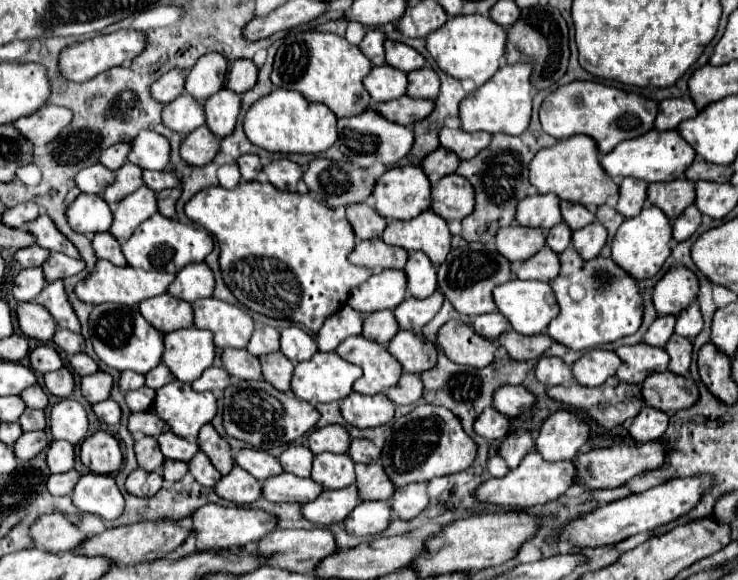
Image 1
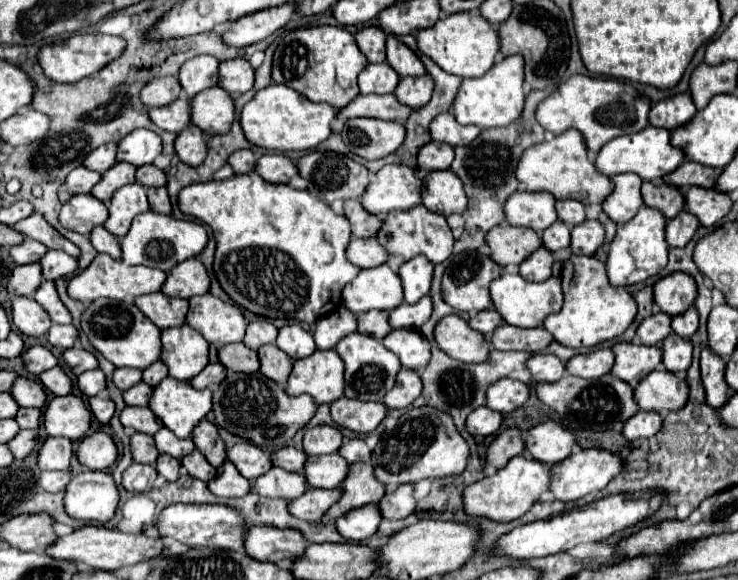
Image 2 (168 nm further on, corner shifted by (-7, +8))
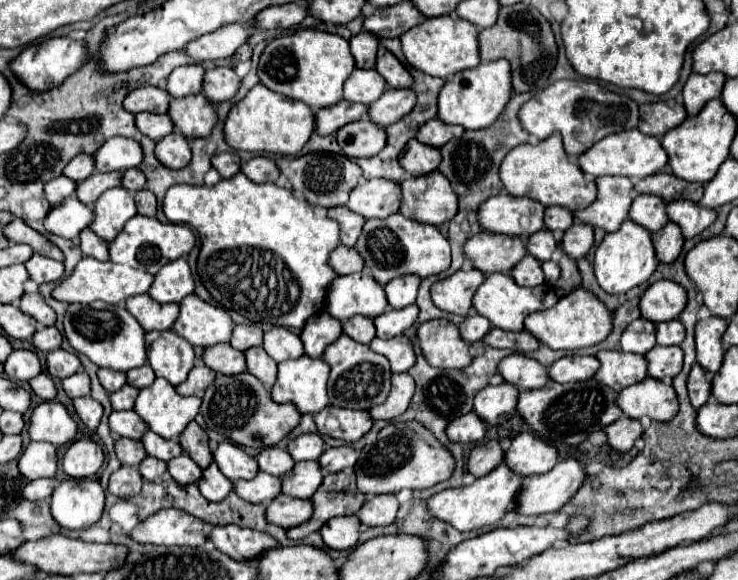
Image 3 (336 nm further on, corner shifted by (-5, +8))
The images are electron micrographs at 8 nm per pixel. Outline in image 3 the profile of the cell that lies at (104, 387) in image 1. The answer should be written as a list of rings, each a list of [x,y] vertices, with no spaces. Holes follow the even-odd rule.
[[[78,371],[62,381],[62,387],[70,399],[90,395],[90,377],[86,371]]]

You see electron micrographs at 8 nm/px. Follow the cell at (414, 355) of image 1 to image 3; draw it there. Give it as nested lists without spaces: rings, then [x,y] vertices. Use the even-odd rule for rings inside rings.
[[[398,335],[392,339],[378,339],[376,337],[370,343],[370,349],[388,357],[394,373],[410,371],[412,365],[416,365],[416,351],[414,351],[412,341],[406,335]]]

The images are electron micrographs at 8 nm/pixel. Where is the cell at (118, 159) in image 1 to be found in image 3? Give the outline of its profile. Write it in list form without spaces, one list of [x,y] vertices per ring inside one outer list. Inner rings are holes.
[[[76,155],[66,167],[64,167],[64,175],[72,177],[74,181],[84,181],[88,175],[92,175],[96,169],[96,159],[94,155]]]

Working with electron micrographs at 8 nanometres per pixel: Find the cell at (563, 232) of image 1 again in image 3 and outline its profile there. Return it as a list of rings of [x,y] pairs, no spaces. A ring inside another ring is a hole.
[[[540,229],[528,239],[528,253],[540,261],[548,261],[556,249],[556,239],[550,229]]]

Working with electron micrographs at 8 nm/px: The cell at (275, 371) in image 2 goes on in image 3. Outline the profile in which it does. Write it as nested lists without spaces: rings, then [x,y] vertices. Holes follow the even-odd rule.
[[[252,347],[246,351],[246,365],[248,365],[248,371],[254,377],[258,377],[268,389],[276,383],[278,363],[262,347]]]

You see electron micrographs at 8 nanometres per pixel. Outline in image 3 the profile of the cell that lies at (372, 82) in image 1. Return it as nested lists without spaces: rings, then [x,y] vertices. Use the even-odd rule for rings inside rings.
[[[354,69],[354,73],[344,83],[344,99],[352,103],[370,105],[386,91],[388,83],[376,69]]]

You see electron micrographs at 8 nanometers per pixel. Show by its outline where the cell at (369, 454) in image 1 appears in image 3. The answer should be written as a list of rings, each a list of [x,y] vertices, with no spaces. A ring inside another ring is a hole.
[[[342,445],[342,447],[326,449],[318,461],[320,461],[322,469],[326,469],[326,471],[330,471],[330,473],[336,473],[336,471],[354,467],[356,461],[358,461],[358,457],[356,457],[356,451],[354,451],[352,447]]]

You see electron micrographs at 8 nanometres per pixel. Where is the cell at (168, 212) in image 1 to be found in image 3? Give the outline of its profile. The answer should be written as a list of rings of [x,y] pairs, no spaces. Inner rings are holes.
[[[142,189],[134,197],[136,197],[136,207],[140,215],[148,215],[148,217],[156,215],[156,195],[152,191]]]

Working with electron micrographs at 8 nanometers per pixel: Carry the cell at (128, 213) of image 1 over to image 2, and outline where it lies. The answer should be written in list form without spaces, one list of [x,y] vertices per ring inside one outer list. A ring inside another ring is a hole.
[[[132,183],[126,185],[122,189],[118,189],[114,193],[114,197],[110,199],[110,207],[108,207],[108,221],[104,223],[104,229],[108,229],[116,239],[122,239],[128,229],[132,219],[138,213],[148,211],[148,197],[146,197],[146,187]]]

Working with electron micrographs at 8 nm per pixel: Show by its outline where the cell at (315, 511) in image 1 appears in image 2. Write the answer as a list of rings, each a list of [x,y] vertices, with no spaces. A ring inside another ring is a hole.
[[[308,489],[302,497],[288,501],[288,509],[294,517],[316,523],[340,499],[340,495],[340,489]]]

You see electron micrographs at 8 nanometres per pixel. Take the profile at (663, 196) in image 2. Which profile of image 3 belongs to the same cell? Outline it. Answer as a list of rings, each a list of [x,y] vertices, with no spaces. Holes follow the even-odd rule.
[[[638,195],[632,201],[632,209],[630,209],[630,219],[644,225],[648,231],[658,231],[662,229],[670,217],[666,213],[666,203],[664,199],[660,201],[660,197],[656,195]]]

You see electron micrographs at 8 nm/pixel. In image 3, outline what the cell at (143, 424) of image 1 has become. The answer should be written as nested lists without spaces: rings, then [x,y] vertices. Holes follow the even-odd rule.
[[[130,409],[130,411],[112,411],[110,429],[112,433],[118,433],[122,437],[140,439],[148,431],[148,425],[134,409]]]

